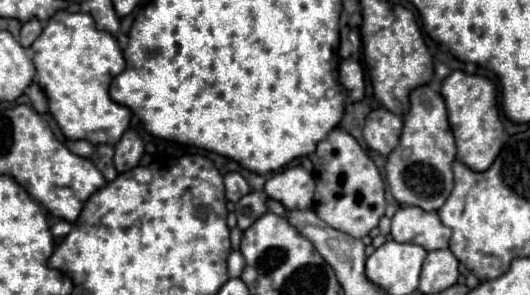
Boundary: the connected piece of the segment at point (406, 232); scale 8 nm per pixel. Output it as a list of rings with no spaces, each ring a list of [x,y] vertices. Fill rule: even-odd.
[[[405,205],[391,219],[391,237],[399,243],[419,243],[427,251],[435,251],[449,247],[451,229],[441,223],[435,211]]]

